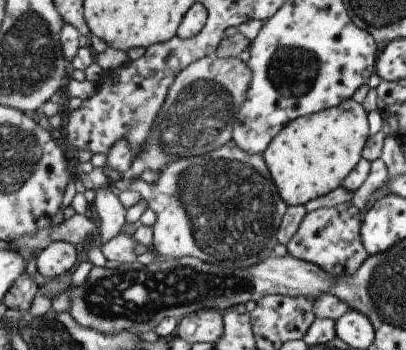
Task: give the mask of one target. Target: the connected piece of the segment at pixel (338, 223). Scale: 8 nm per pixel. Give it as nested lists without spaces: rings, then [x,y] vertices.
[[[349,200],[334,206],[306,212],[297,231],[285,245],[287,255],[311,262],[330,274],[350,274],[368,256],[360,242],[360,221],[358,209]]]

